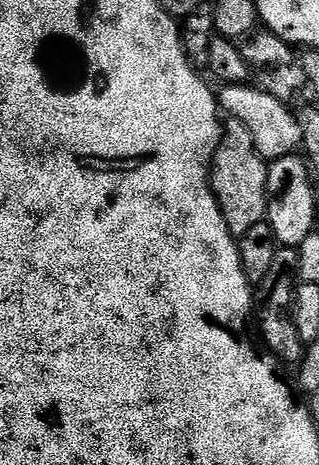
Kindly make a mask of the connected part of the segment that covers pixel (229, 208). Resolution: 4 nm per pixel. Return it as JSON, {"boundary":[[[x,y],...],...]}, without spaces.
{"boundary":[[[233,119],[225,122],[210,168],[210,186],[224,215],[224,223],[228,223],[228,231],[236,239],[244,236],[256,223],[265,221],[268,161],[257,151],[252,133],[244,123]]]}

